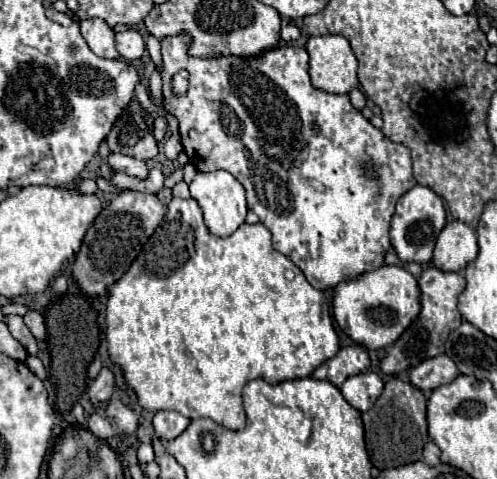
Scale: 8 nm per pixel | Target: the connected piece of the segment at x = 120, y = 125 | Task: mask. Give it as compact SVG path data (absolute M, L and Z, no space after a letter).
M135 98L123 110L105 140L111 152L121 152L139 160L151 160L157 156L157 142L153 138L153 118Z

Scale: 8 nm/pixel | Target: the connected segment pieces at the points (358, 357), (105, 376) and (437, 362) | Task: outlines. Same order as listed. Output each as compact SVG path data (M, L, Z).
M358 345L343 347L330 360L323 362L313 376L317 380L329 380L335 386L341 386L350 376L365 372L371 361L366 350Z
M107 366L101 368L99 376L89 386L89 398L93 404L105 404L115 390L115 374Z
M439 354L435 358L427 358L417 366L413 366L407 372L407 376L415 388L425 392L425 390L435 390L437 386L453 382L459 376L459 370L449 356Z

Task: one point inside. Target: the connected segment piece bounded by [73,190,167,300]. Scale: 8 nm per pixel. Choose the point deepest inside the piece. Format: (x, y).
(119, 232)

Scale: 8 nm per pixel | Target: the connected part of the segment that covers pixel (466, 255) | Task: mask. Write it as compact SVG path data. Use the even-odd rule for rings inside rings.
M451 220L445 224L443 232L437 238L433 266L439 270L459 272L465 270L465 266L477 258L477 252L479 246L475 230L465 222Z

